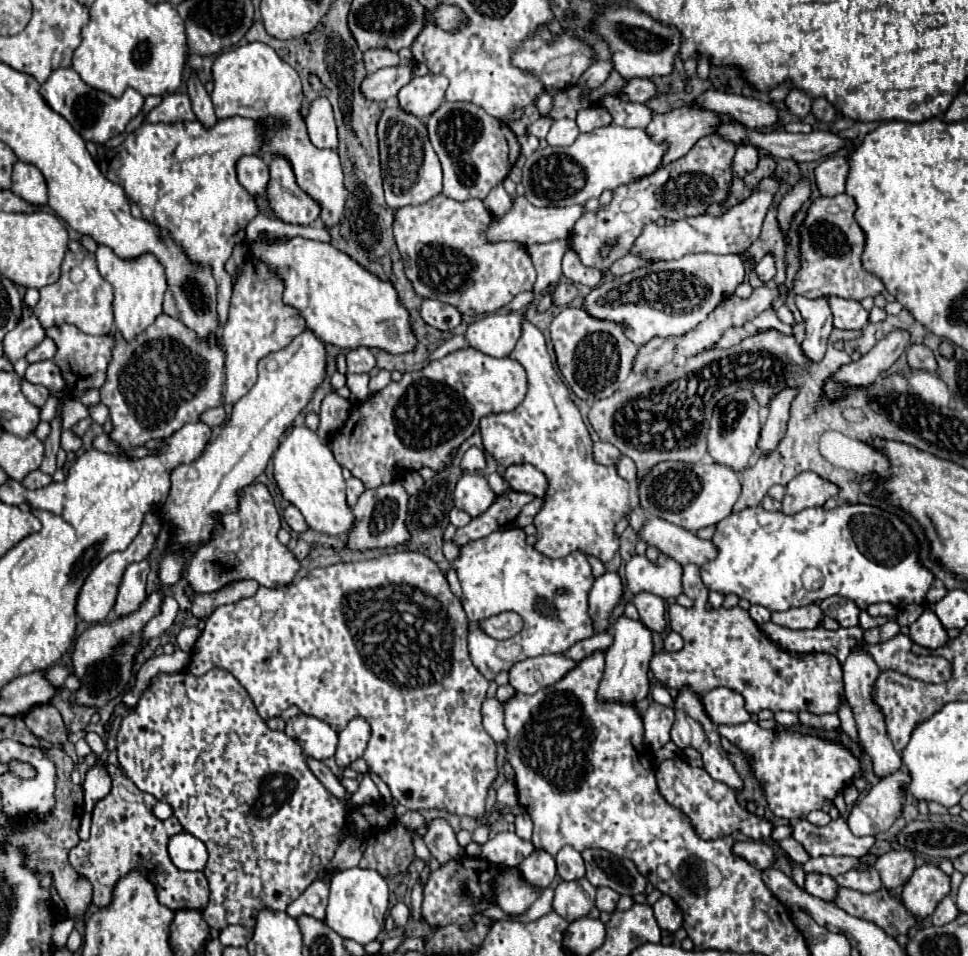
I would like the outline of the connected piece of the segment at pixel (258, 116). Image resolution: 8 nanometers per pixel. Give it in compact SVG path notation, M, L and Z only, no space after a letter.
M253 42L221 54L213 64L213 82L215 88L211 100L219 120L241 116L255 122L267 122L269 118L275 118L275 128L265 130L259 154L267 158L281 156L289 160L299 188L321 204L321 220L327 224L339 222L347 198L341 162L335 150L317 148L309 140L307 126L301 116L303 88L299 74L287 62L283 62L271 46Z

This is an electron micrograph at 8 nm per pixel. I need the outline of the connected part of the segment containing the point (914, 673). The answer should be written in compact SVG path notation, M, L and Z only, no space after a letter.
M897 634L887 642L865 644L865 652L877 662L881 672L895 670L923 682L943 682L951 676L951 664L941 656L917 656L911 652L909 636Z

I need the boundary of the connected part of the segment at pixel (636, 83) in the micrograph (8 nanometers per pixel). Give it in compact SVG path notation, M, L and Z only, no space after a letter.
M635 78L635 80L629 80L627 86L623 86L623 92L619 94L623 100L629 100L629 102L649 102L653 98L657 98L661 92L659 88L655 86L655 82L651 80L641 80L641 78Z

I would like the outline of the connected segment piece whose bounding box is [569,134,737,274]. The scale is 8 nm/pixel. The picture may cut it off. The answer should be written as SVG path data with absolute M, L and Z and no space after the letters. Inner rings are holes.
M709 136L709 138L703 138L699 140L691 152L683 158L679 158L677 162L671 162L667 164L665 168L661 168L659 172L655 172L655 176L649 176L649 178L643 178L643 180L637 180L637 182L631 182L631 184L625 184L625 186L619 186L613 190L613 200L607 208L597 208L595 212L591 210L583 210L581 218L575 222L571 234L569 234L569 240L571 240L571 250L579 256L581 264L583 266L589 266L589 268L597 268L601 270L603 274L611 268L611 264L623 256L629 254L629 250L633 248L635 244L635 238L641 236L643 228L649 224L649 216L655 216L653 220L657 220L659 216L665 216L669 220L679 220L679 218L685 218L685 216L699 216L699 214L705 214L707 206L711 202L725 202L727 198L727 190L731 186L731 156L735 154L735 144L725 140L723 136ZM615 238L617 244L613 248L613 252L607 256L607 258L601 258L599 250L601 246Z

